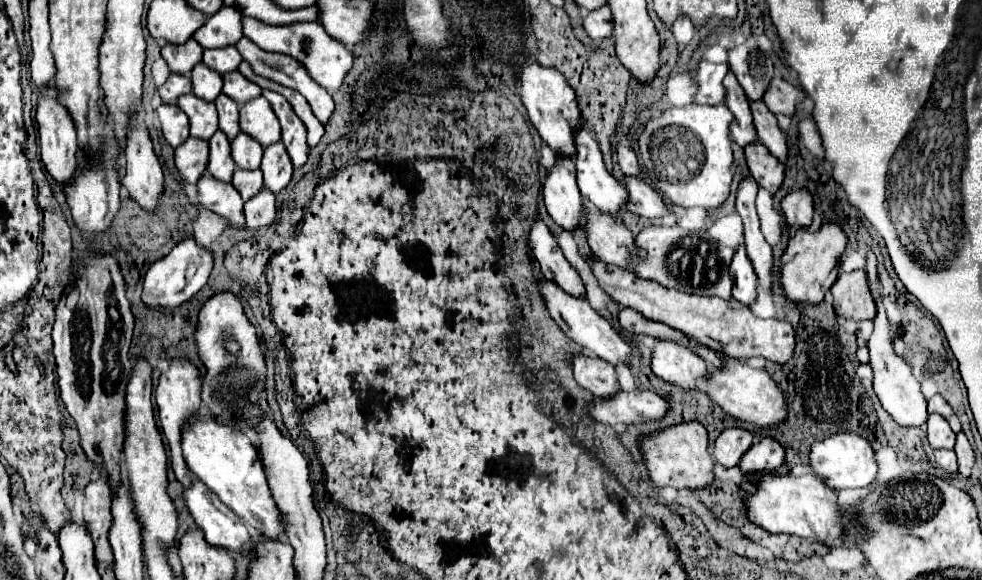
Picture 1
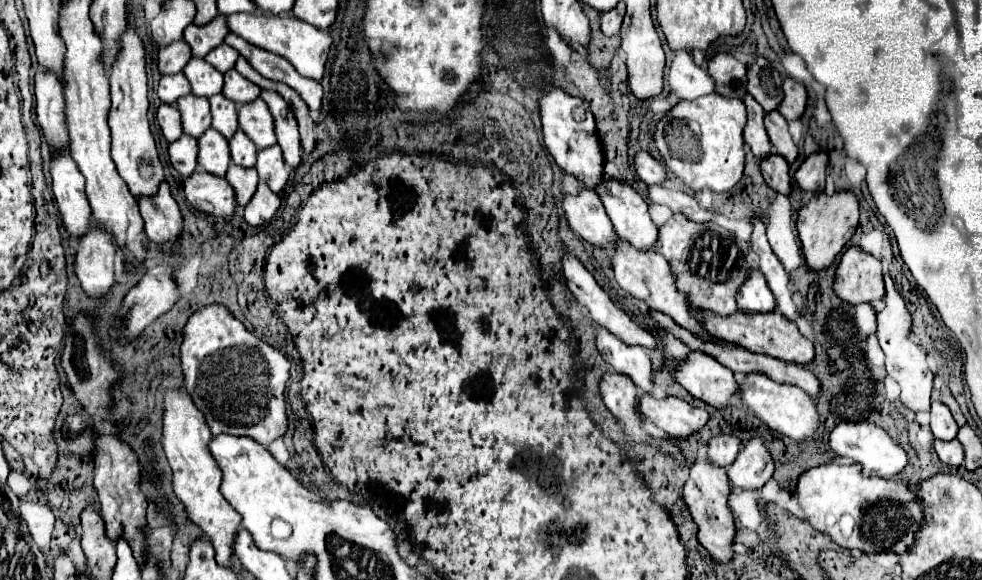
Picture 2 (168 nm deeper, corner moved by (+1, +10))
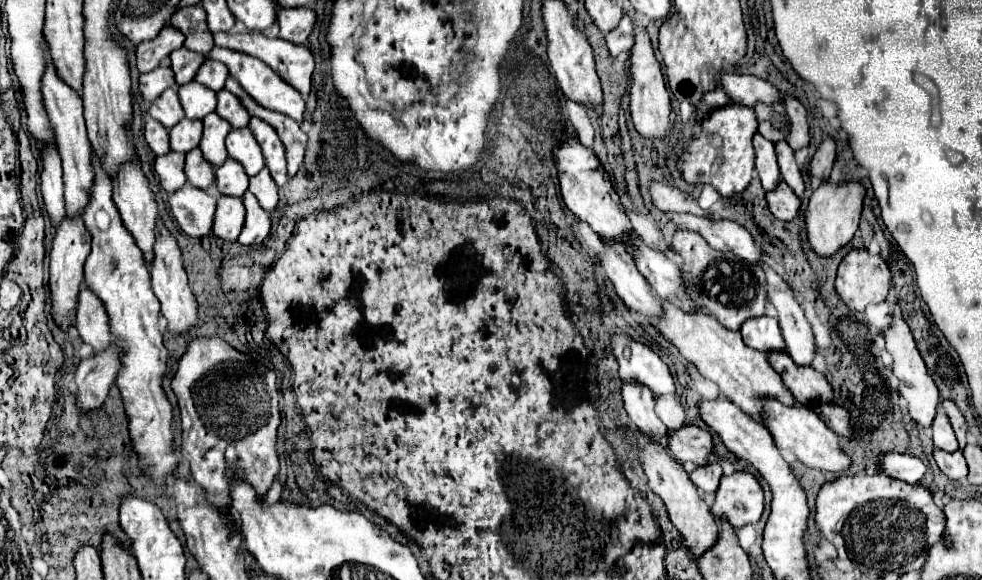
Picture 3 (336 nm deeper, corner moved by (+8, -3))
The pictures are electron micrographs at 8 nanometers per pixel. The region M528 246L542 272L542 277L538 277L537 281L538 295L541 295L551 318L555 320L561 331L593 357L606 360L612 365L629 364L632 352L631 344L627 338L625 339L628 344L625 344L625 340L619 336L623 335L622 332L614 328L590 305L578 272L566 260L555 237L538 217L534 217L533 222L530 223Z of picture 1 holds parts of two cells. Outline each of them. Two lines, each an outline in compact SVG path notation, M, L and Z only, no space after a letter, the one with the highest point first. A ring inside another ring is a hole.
M534 217L528 233L530 253L538 263L542 277L553 280L568 294L586 297L586 291L578 272L569 264L555 237L541 219Z
M538 277L537 281L537 289L538 289L538 295L541 295L541 299L543 299L545 306L547 310L549 311L549 314L551 315L551 318L555 320L555 323L557 323L557 326L561 328L561 331L564 332L571 340L576 342L576 344L579 345L579 347L582 347L582 349L592 355L593 357L598 357L603 360L606 360L607 362L611 363L612 365L618 365L620 363L626 363L629 364L629 358L631 356L631 344L629 344L627 338L626 342L628 344L625 344L625 340L621 338L619 335L623 335L621 331L618 331L610 322L608 322L607 319L605 319L601 314L599 314L593 307L590 305L590 301L587 299L587 297L577 297L572 294L568 294L568 292L565 292L563 288L560 288L553 282L553 280L547 280L545 277Z

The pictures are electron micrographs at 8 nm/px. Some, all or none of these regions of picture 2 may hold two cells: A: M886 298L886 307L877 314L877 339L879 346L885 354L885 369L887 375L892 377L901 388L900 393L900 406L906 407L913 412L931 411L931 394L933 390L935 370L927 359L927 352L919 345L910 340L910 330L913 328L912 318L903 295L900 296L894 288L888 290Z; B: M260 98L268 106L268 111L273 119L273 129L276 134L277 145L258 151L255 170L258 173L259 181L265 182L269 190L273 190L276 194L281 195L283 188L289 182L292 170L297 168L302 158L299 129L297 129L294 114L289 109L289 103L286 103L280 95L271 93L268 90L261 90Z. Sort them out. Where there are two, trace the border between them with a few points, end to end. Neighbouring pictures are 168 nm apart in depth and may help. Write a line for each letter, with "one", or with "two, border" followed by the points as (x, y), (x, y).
A: one
B: two, border (276, 145), (280, 149), (284, 163), (291, 170)

